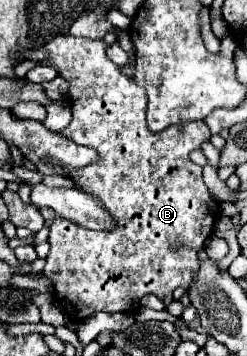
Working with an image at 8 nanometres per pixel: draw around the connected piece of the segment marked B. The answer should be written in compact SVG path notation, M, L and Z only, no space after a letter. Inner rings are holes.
M62 34L48 44L30 50L26 58L58 68L60 76L68 80L72 122L66 130L62 130L62 134L72 138L76 144L96 148L100 154L98 162L78 170L72 180L86 194L100 198L118 222L118 228L112 232L94 232L56 216L48 238L50 254L42 274L52 280L54 296L66 310L68 318L82 322L84 318L90 318L98 312L136 312L140 300L148 294L164 298L178 286L188 288L194 280L194 272L198 270L198 250L204 248L204 242L212 234L218 214L218 202L210 196L206 184L202 182L202 168L188 158L192 150L210 140L208 126L204 122L184 122L172 125L158 134L150 132L146 126L146 92L134 82L134 78L124 76L118 66L106 58L104 40L74 38L70 34ZM176 242L182 246L172 250Z

